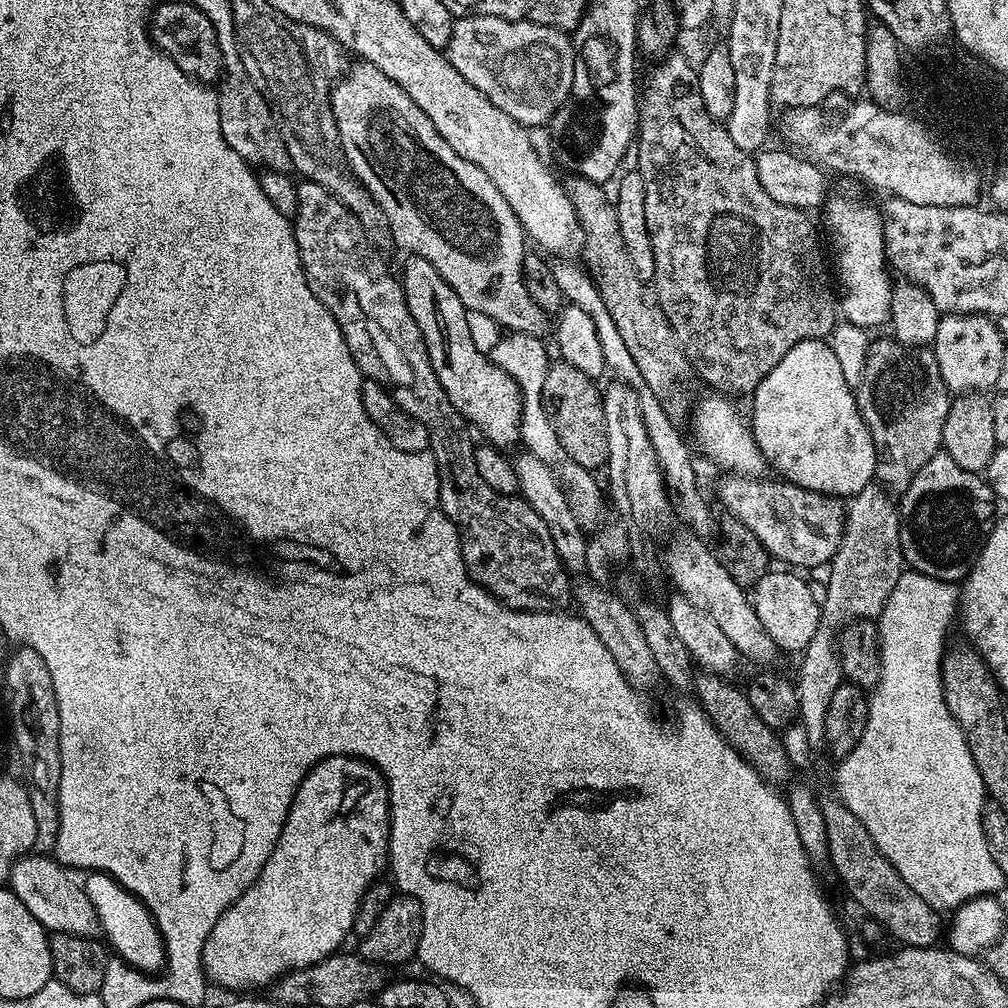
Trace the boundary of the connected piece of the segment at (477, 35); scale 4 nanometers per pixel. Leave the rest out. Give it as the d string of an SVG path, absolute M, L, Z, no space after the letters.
M475 14L461 15L453 23L446 55L454 70L458 70L458 74L462 74L462 78L466 78L466 82L470 82L474 90L490 98L490 102L494 102L498 110L510 114L510 118L514 118L529 130L536 130L539 124L547 125L565 107L566 82L572 78L572 68L568 66L576 63L573 37L567 32L561 32L559 28L535 24L531 18L503 20L497 16Z

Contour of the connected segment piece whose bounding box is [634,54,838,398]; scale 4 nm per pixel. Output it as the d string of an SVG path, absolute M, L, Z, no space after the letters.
M668 54L659 61L660 64L652 72L652 77L648 80L648 108L641 111L638 121L638 135L634 141L634 156L636 152L635 171L642 174L642 187L646 190L646 230L650 234L650 246L654 246L654 278L651 280L651 287L656 287L655 303L660 305L664 311L664 317L670 322L670 326L674 330L676 340L680 344L680 349L684 351L684 355L688 357L688 362L693 373L696 372L709 384L709 389L715 390L717 393L723 394L729 398L737 398L736 396L747 397L755 392L756 387L762 382L762 378L766 378L766 374L770 374L770 370L774 370L774 366L778 366L778 362L782 362L782 358L786 358L786 354L790 354L790 350L794 350L794 346L798 346L798 342L806 342L807 340L824 340L831 337L832 329L838 323L838 300L834 295L832 297L832 288L828 285L828 272L830 276L830 268L824 265L824 256L820 253L820 244L816 241L816 232L812 229L812 220L807 211L791 208L790 206L782 206L782 202L774 202L774 198L770 198L770 194L766 194L766 190L762 190L762 182L758 182L758 170L756 162L751 152L744 152L738 146L734 146L734 138L730 138L727 127L723 123L714 121L710 118L710 114L706 114L706 110L702 106L702 94L698 90L699 71L684 56L672 56Z

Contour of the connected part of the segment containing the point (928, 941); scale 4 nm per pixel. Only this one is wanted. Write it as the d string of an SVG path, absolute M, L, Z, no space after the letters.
M839 798L819 801L822 818L826 828L828 858L831 871L836 871L838 879L844 883L852 900L865 913L869 920L875 920L883 931L900 940L901 945L909 948L930 948L941 938L940 916L933 905L927 904L898 874L898 870L880 853L879 846L870 838L859 820Z

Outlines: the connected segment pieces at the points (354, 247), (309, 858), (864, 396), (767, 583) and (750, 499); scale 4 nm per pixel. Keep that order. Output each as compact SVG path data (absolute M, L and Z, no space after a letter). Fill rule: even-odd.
M309 180L297 183L296 193L298 207L294 217L294 231L306 282L314 298L318 298L318 302L330 310L334 322L338 322L360 375L381 384L394 398L394 402L398 402L398 406L410 414L410 418L418 418L418 422L426 426L428 451L432 453L440 479L440 506L460 533L460 549L468 576L505 608L512 608L515 612L543 612L553 606L560 610L567 609L573 603L573 583L560 560L558 550L554 550L554 538L550 538L546 522L542 522L542 518L538 518L538 514L534 514L531 506L519 495L498 494L498 490L490 490L490 486L482 482L474 462L476 444L472 440L470 425L456 409L454 402L450 402L446 390L442 390L438 374L434 374L426 342L418 330L418 322L414 322L408 309L403 283L397 277L395 280L388 273L387 266L376 257L358 218L341 200Z
M331 756L320 760L305 774L302 782L296 785L296 797L290 806L290 814L282 826L282 834L266 862L266 866L260 872L260 877L243 892L237 900L214 922L214 930L206 938L204 947L204 974L209 981L221 984L224 988L233 988L233 993L240 994L243 988L260 988L271 986L285 976L287 972L293 972L299 968L305 968L311 964L317 964L325 960L327 956L341 951L343 942L352 932L354 914L358 914L358 906L361 898L371 884L375 884L380 872L385 871L388 864L388 783L384 781L384 773L375 764L367 764L356 756Z
M894 338L887 339L873 339L869 343L862 378L854 391L860 417L864 419L864 424L867 426L870 438L876 447L875 479L885 489L903 490L914 478L914 474L918 474L918 470L922 470L922 466L926 466L926 462L930 462L930 458L934 458L934 454L941 451L944 443L942 430L946 422L950 394L942 382L940 371L937 369L935 352L909 350Z
M769 570L762 579L757 582L750 599L756 608L758 622L762 622L762 630L771 640L778 645L781 653L796 652L803 653L804 647L814 638L814 634L820 625L822 615L822 604L812 593L812 588L803 580L803 575L797 574L792 570L780 570L776 572ZM796 575L796 576L795 576Z
M732 474L724 479L728 480L720 484L720 500L725 508L723 511L735 518L761 544L773 561L781 560L784 563L781 565L791 566L796 570L814 570L835 558L844 537L846 515L845 505L837 497L823 496L820 492L811 492L780 478L768 480L769 478L745 478Z

